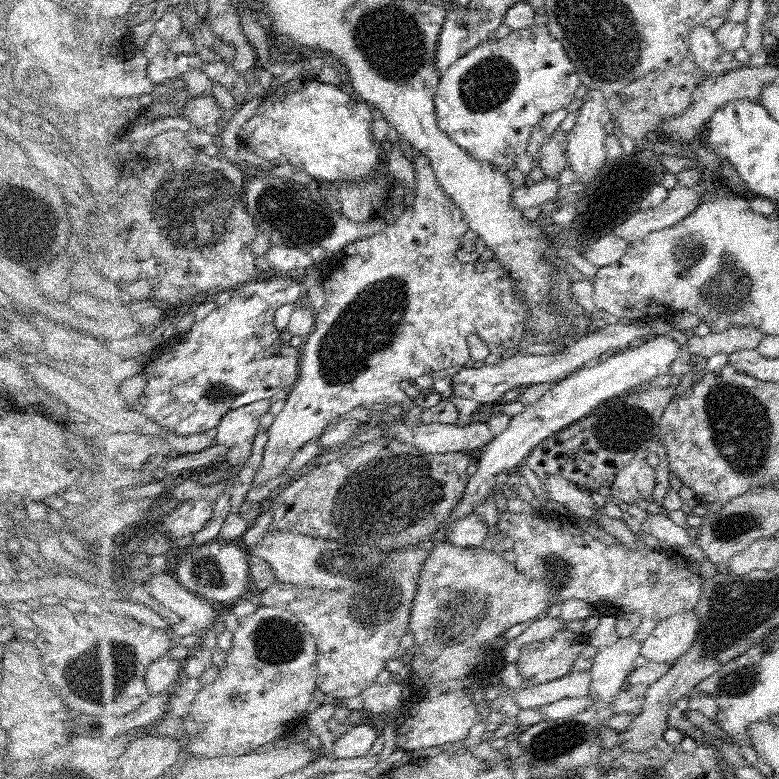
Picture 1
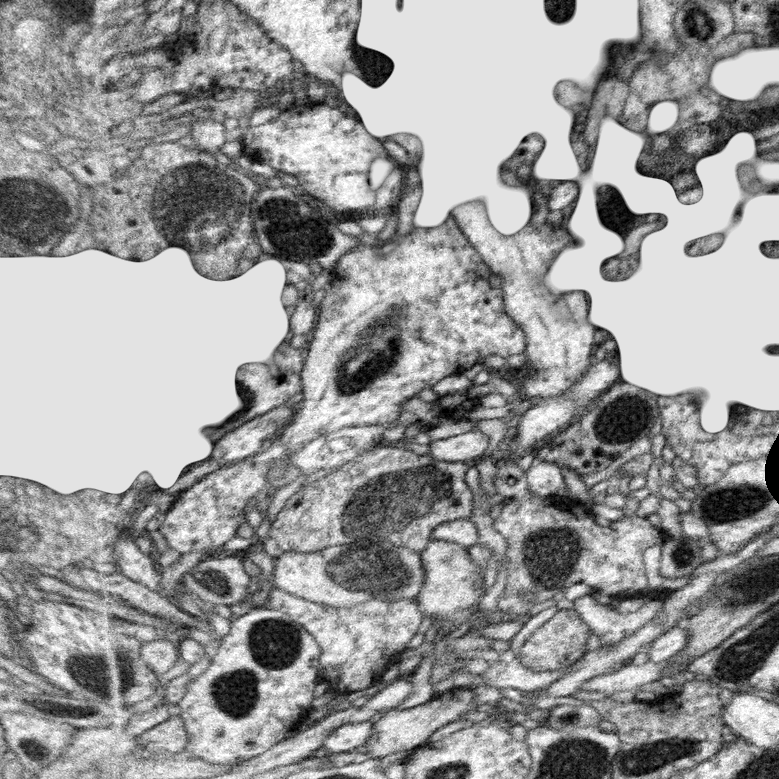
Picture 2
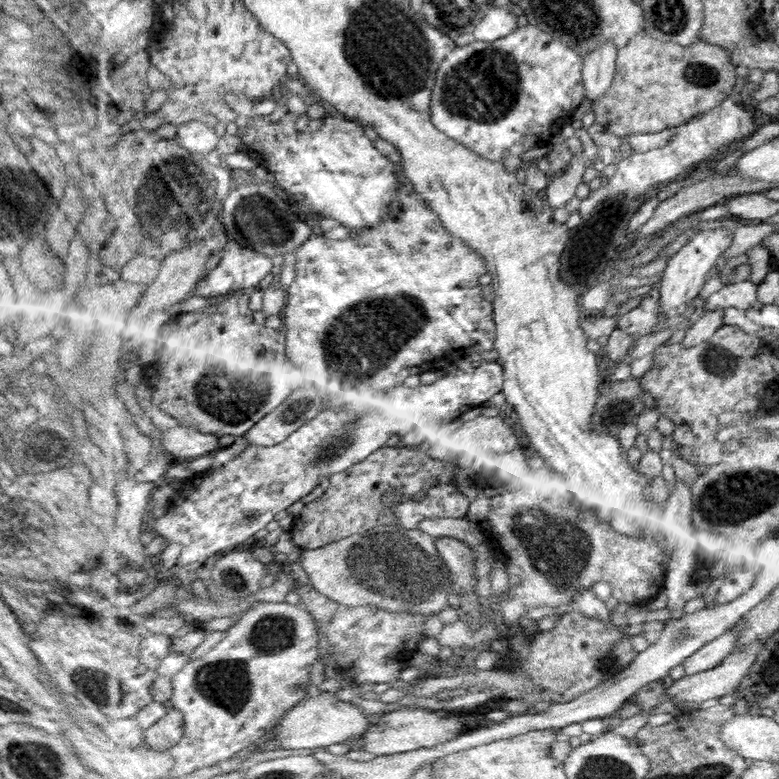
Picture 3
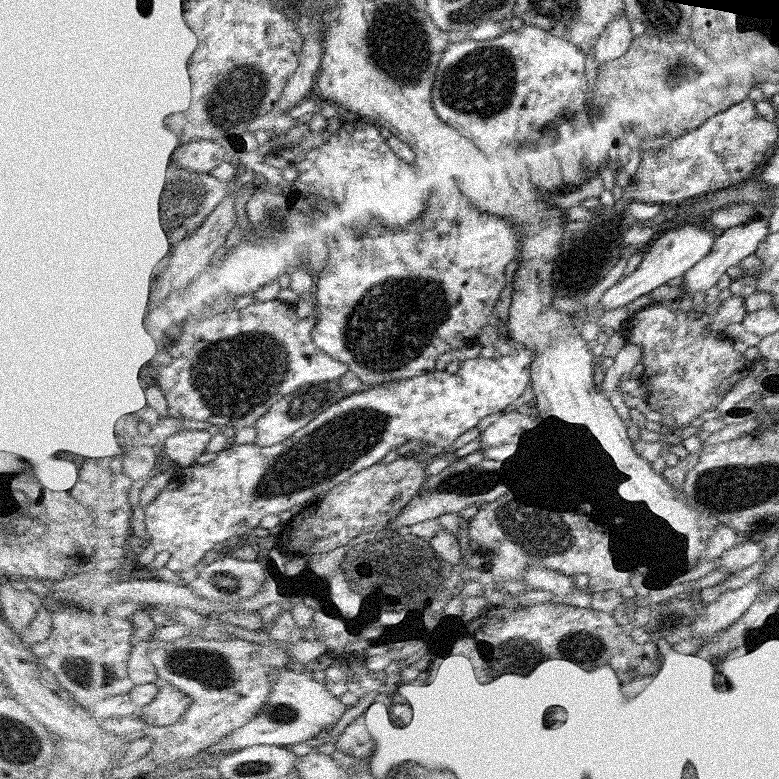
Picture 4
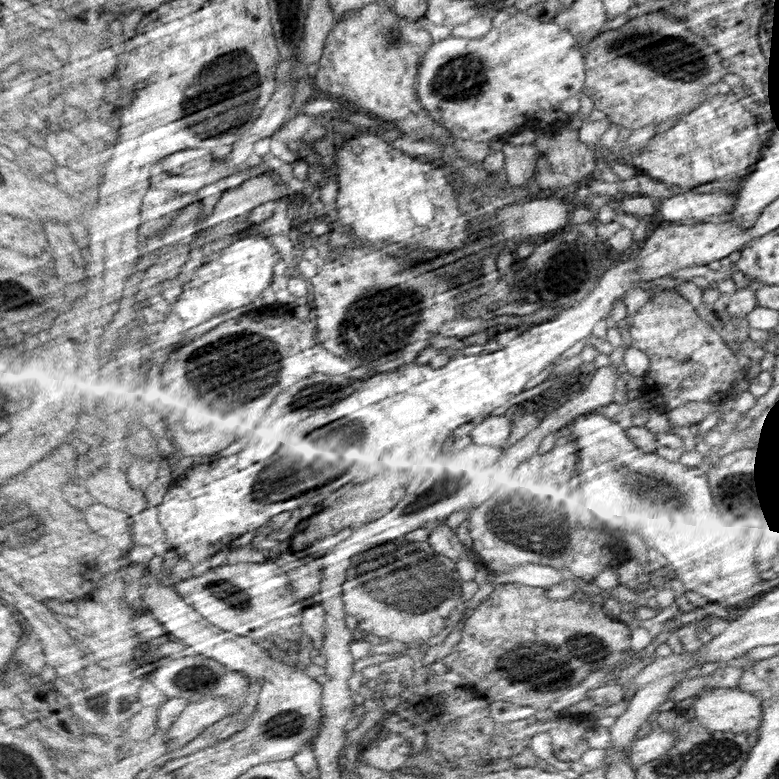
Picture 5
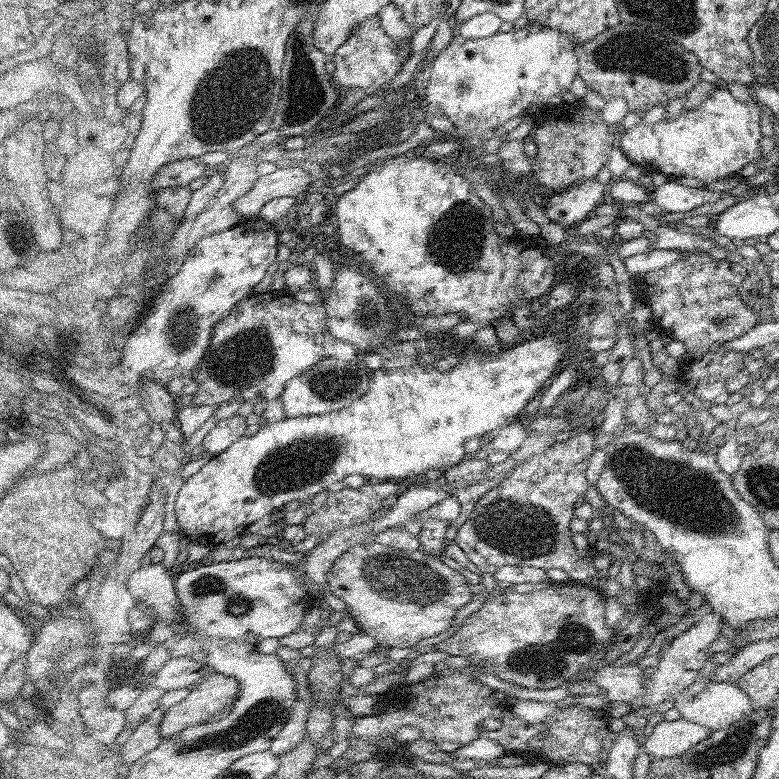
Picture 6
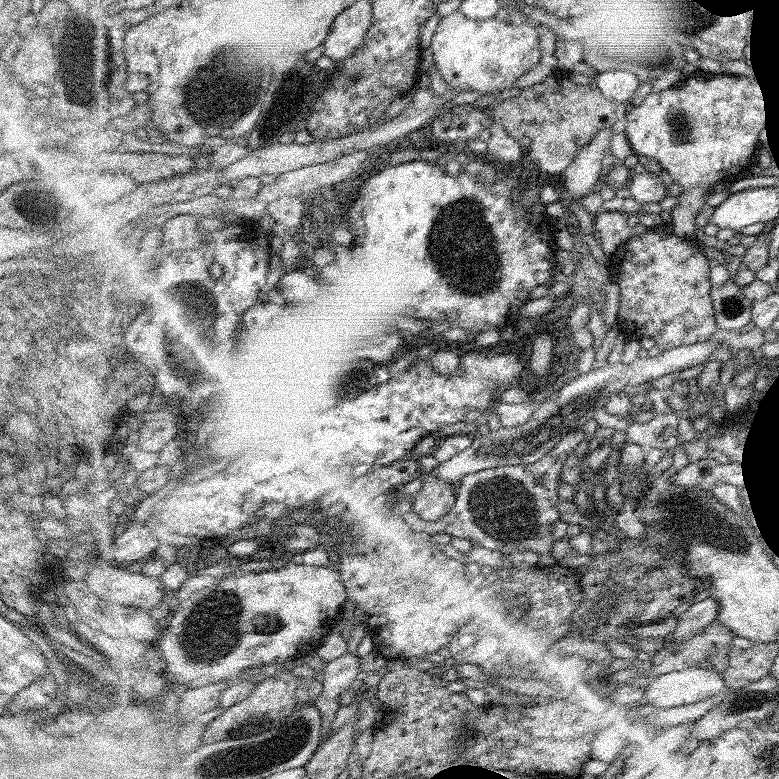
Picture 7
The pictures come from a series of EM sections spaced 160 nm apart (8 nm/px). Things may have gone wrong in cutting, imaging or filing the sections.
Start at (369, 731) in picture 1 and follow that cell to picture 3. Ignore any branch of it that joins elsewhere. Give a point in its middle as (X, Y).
(322, 722)

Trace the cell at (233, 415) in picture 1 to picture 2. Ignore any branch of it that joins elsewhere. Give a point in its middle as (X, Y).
(256, 436)

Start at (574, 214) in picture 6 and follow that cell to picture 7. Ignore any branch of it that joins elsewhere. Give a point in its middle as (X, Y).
(583, 178)

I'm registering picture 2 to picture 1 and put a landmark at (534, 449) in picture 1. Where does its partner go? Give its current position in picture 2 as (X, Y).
(533, 450)

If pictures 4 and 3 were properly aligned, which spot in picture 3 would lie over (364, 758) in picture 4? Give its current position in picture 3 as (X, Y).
(395, 762)

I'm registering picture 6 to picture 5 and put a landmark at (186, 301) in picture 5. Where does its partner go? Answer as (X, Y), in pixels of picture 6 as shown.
(182, 303)

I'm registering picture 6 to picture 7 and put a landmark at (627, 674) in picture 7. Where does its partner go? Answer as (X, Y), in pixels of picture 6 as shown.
(650, 689)

